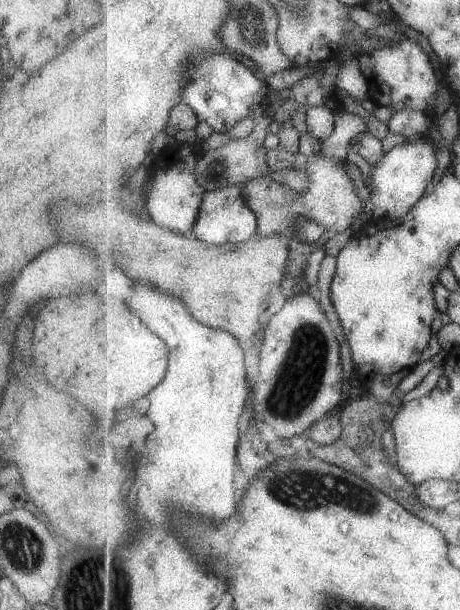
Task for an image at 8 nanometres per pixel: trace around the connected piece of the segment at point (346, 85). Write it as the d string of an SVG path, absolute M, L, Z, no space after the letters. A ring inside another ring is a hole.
M357 55L352 60L345 62L340 68L337 75L336 88L338 92L349 94L355 102L370 100L369 90L371 90L365 74L361 68L361 62Z

